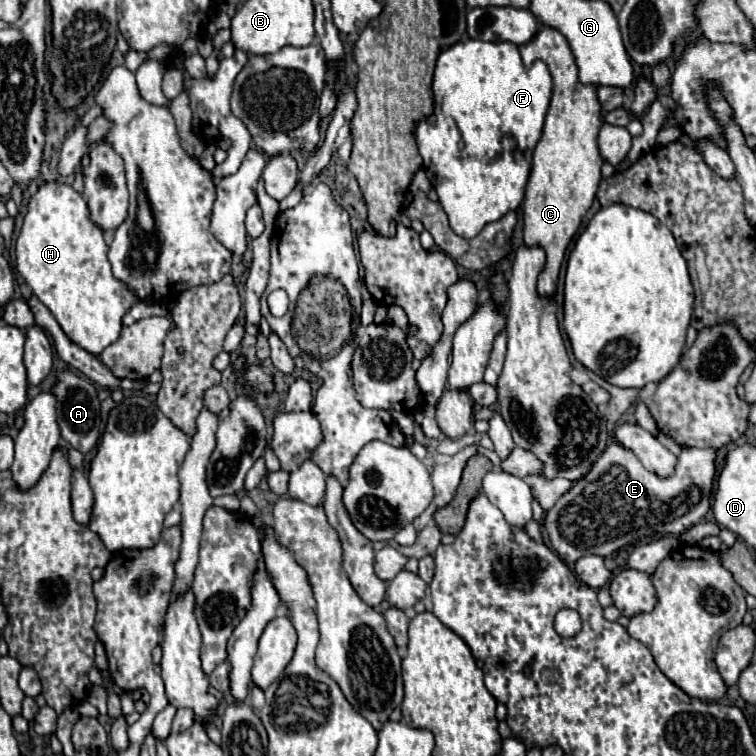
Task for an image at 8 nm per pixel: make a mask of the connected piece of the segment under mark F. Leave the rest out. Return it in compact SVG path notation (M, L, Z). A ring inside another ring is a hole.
M468 40L468 42L458 42L450 48L446 48L444 52L440 52L438 56L438 62L436 62L436 70L434 70L434 84L432 84L432 90L434 90L434 112L430 116L426 116L418 128L416 128L416 142L418 142L418 152L424 160L424 172L432 184L432 188L436 190L438 198L440 198L440 204L444 208L444 212L448 214L448 220L450 220L450 226L454 228L454 232L462 238L474 238L476 234L480 234L480 230L490 224L490 222L496 222L498 218L502 218L506 212L510 210L518 210L522 206L522 200L524 200L524 190L526 190L526 182L528 182L528 174L530 174L530 166L532 166L532 152L534 152L534 146L538 144L540 136L542 136L542 126L544 126L544 118L546 118L546 112L548 112L548 106L550 106L550 96L552 96L552 76L546 68L546 64L542 60L536 60L532 64L530 70L524 68L522 64L522 58L520 58L520 52L518 52L518 46L512 44L512 42L498 42L498 44L492 44L492 42L482 42L482 40Z

